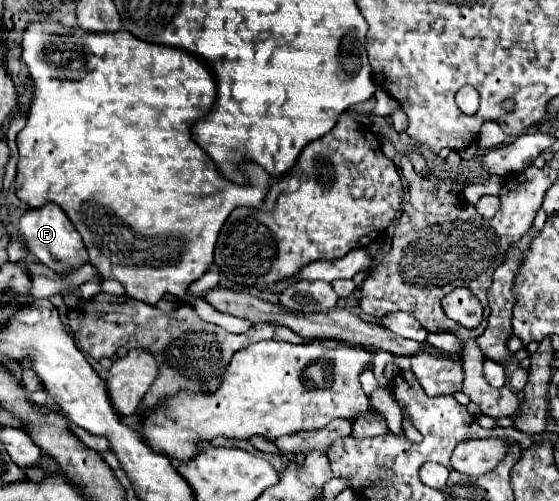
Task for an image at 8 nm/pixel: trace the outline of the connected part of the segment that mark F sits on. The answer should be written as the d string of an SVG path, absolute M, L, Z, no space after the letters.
M47 202L41 208L29 208L17 224L17 230L27 246L27 250L41 260L43 264L47 264L51 270L55 270L57 274L65 274L71 268L79 268L81 264L87 262L87 250L85 244L79 236L79 232L75 230L75 226L69 222L69 218L65 216L65 212L55 204L55 202Z

